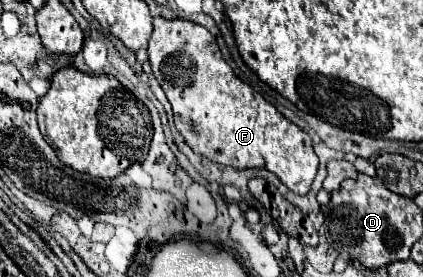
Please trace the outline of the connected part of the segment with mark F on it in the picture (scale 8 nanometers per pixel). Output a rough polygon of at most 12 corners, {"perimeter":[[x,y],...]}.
{"perimeter":[[154,19],[148,61],[186,145],[306,195],[308,133],[186,19]]}

